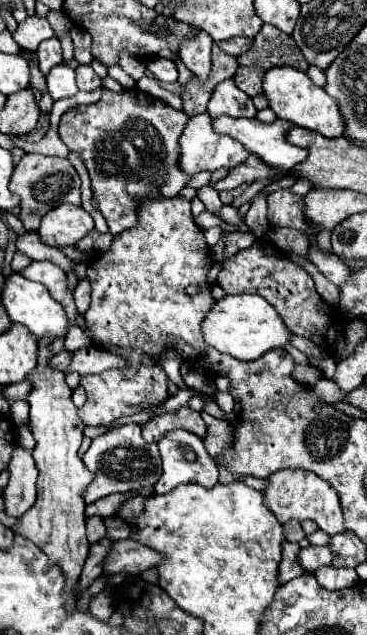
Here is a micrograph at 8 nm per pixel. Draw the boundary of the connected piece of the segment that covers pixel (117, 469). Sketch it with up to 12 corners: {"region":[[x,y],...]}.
{"region":[[127,423],[93,439],[85,503],[161,477],[159,449]]}

